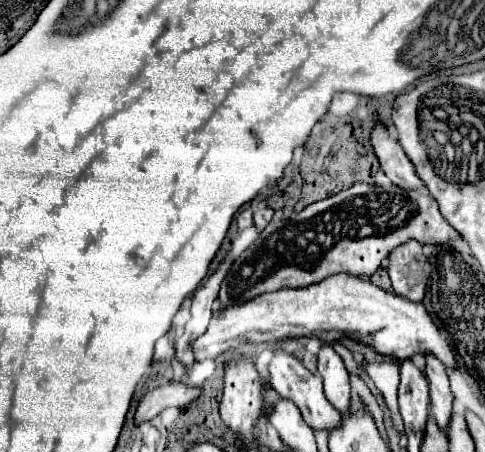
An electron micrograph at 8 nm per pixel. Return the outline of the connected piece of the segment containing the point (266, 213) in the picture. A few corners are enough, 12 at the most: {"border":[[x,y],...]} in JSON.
{"border":[[262,208],[254,212],[254,226],[258,232],[266,228],[272,208]]}

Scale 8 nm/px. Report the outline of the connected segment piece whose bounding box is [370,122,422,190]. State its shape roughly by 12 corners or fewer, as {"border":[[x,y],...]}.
{"border":[[376,122],[370,142],[382,170],[400,188],[416,190],[422,180],[402,146]]}

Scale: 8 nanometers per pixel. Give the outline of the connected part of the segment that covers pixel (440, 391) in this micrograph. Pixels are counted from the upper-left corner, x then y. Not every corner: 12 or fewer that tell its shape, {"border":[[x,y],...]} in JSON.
{"border":[[426,356],[430,412],[446,430],[452,414],[448,374],[440,360]]}

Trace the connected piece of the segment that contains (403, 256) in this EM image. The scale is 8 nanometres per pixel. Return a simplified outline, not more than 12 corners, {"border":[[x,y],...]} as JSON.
{"border":[[410,240],[390,254],[396,294],[426,296],[424,248]]}

